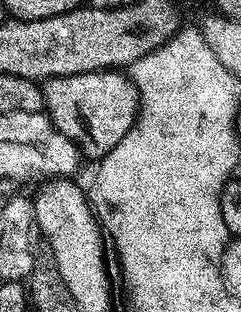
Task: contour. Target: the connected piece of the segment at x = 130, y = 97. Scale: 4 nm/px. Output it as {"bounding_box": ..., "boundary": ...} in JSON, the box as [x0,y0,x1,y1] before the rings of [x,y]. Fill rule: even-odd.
{"bounding_box":[45,71,140,159],"boundary":[[[103,71],[54,77],[45,82],[45,112],[54,124],[68,139],[78,146],[83,158],[101,159],[128,135],[138,119],[140,100],[138,88],[129,76],[122,71]]]}

